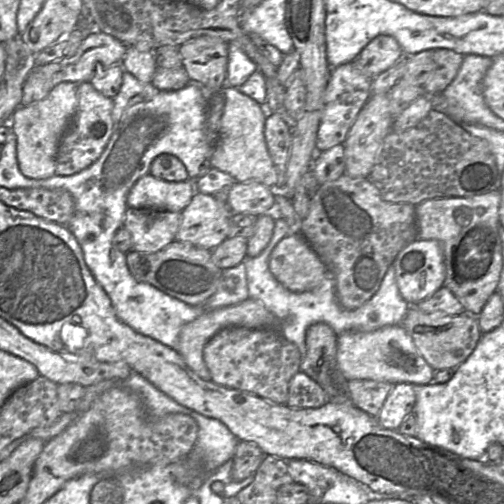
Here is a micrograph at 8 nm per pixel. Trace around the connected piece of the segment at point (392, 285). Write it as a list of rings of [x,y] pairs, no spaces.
[[[275,220],[273,235],[266,248],[256,257],[243,260],[246,268],[246,279],[249,297],[261,302],[278,320],[278,329],[284,337],[296,345],[301,354],[300,371],[310,376],[311,370],[306,358],[306,331],[315,323],[326,323],[337,336],[345,332],[373,332],[378,329],[401,325],[410,305],[401,296],[395,276],[393,264],[388,267],[380,288],[365,304],[355,310],[347,310],[340,306],[336,296],[336,280],[332,272],[327,270],[323,281],[314,289],[296,293],[286,289],[273,276],[269,268],[269,258],[274,247],[288,234],[290,227],[287,222]]]

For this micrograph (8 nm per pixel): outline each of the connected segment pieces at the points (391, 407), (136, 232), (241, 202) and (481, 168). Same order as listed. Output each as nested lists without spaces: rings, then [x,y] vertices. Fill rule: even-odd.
[[[397,383],[393,385],[375,418],[383,428],[398,431],[405,418],[414,413],[415,404],[414,386],[408,383]]]
[[[127,207],[123,227],[132,239],[132,250],[153,253],[174,240],[181,222],[181,212]]]
[[[236,182],[227,193],[232,213],[260,216],[273,212],[275,190],[262,183]]]
[[[434,108],[413,128],[403,132],[390,130],[377,155],[369,179],[385,201],[409,203],[414,206],[429,199],[472,197],[499,189],[499,174],[488,143],[471,135],[449,116]]]

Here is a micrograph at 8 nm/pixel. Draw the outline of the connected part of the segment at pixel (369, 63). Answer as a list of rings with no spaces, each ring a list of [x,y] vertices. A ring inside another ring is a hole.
[[[378,35],[362,49],[353,63],[364,75],[374,78],[403,56],[403,50],[394,37]]]

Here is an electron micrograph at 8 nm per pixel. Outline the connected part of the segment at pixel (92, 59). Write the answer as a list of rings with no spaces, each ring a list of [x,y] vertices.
[[[92,29],[74,55],[42,65],[41,71],[52,86],[65,81],[82,83],[89,81],[99,67],[121,63],[126,50],[120,40]]]

